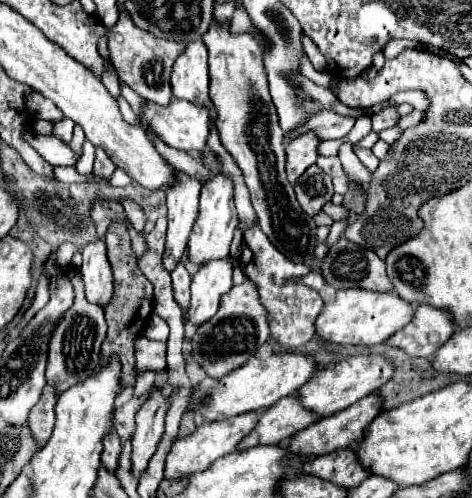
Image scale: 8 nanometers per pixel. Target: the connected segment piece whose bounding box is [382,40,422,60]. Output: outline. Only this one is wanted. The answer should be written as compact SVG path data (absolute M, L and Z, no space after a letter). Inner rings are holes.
M390 40L388 44L386 44L386 48L382 50L382 54L384 54L384 58L396 58L402 50L406 50L406 48L420 48L422 44L420 42L414 42L414 40Z

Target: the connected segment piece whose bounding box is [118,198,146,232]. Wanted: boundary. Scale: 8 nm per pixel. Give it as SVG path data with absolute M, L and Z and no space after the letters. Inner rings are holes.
M122 198L122 200L118 200L118 202L122 204L122 208L124 208L128 220L132 222L132 226L140 232L140 230L144 228L144 222L146 222L146 216L144 216L142 206L140 206L138 202L134 202L132 198Z

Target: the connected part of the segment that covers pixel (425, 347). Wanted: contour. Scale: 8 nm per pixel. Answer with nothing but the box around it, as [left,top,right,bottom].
[390,304,454,356]

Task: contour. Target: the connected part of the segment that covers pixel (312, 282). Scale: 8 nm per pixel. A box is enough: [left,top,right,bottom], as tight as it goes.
[300,272,324,290]

